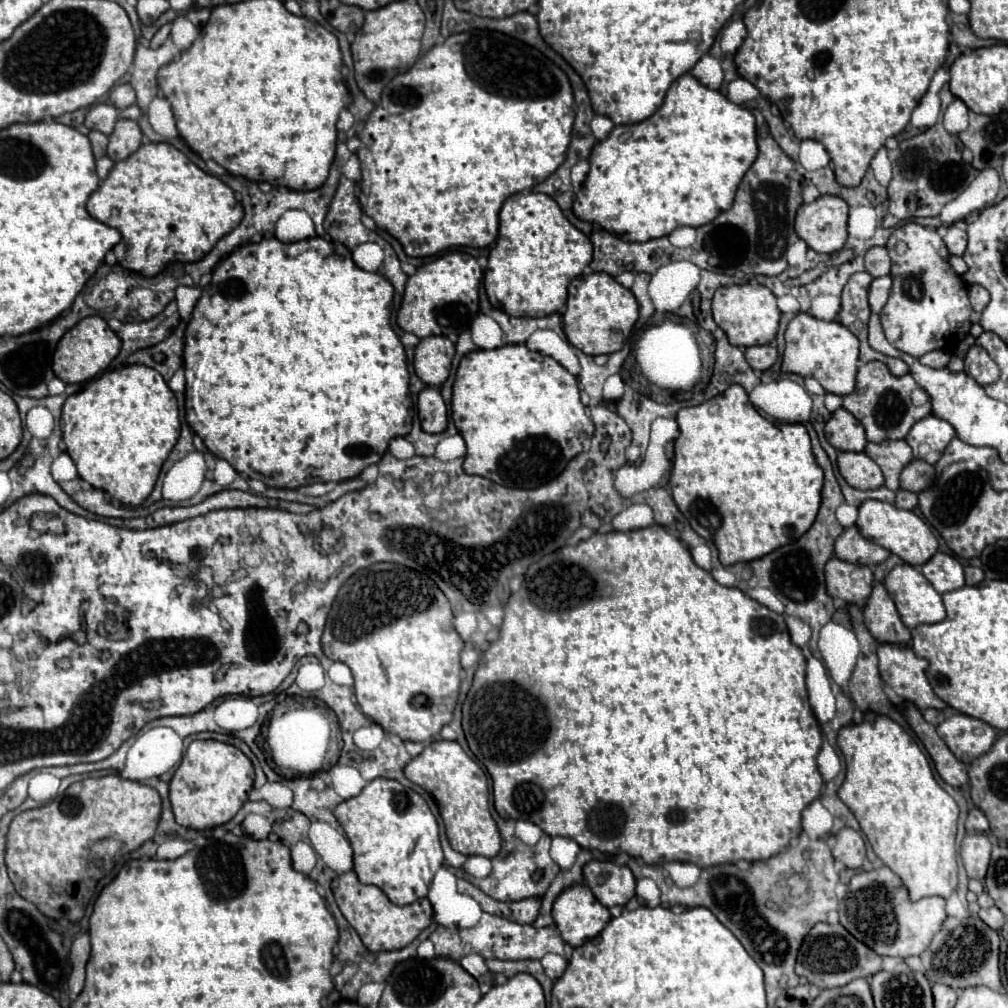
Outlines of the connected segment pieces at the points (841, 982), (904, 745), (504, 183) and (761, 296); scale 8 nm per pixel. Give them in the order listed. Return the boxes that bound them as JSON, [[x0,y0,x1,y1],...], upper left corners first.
[[796,922,882,988],[838,712,958,900],[356,30,574,258],[712,284,780,348]]

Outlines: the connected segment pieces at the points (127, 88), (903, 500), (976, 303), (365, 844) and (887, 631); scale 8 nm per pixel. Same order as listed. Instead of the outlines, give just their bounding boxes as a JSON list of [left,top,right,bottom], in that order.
[[110,84,136,110],[896,490,918,510],[968,284,990,312],[334,778,444,906],[864,584,910,646]]

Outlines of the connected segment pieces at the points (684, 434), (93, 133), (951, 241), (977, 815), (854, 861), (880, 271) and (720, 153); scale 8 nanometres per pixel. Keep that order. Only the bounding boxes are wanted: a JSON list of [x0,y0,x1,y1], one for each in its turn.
[[670,384,824,566],[88,130,108,158],[944,224,968,256],[966,808,990,834],[832,828,866,868],[866,248,890,278],[574,74,758,242]]

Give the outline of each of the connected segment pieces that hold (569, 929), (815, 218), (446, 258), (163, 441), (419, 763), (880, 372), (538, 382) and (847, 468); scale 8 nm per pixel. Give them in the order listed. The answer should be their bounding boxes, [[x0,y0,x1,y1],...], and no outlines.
[[552,884,612,948],[796,196,848,254],[398,252,482,340],[60,364,180,506],[404,742,502,858],[844,360,932,442],[452,344,594,488],[838,452,884,490]]

